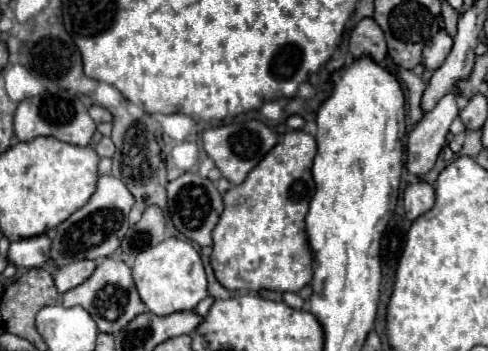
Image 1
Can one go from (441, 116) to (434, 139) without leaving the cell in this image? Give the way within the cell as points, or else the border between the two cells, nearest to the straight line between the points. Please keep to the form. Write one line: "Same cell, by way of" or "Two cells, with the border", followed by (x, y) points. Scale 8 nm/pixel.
Same cell, by way of (443, 126)

